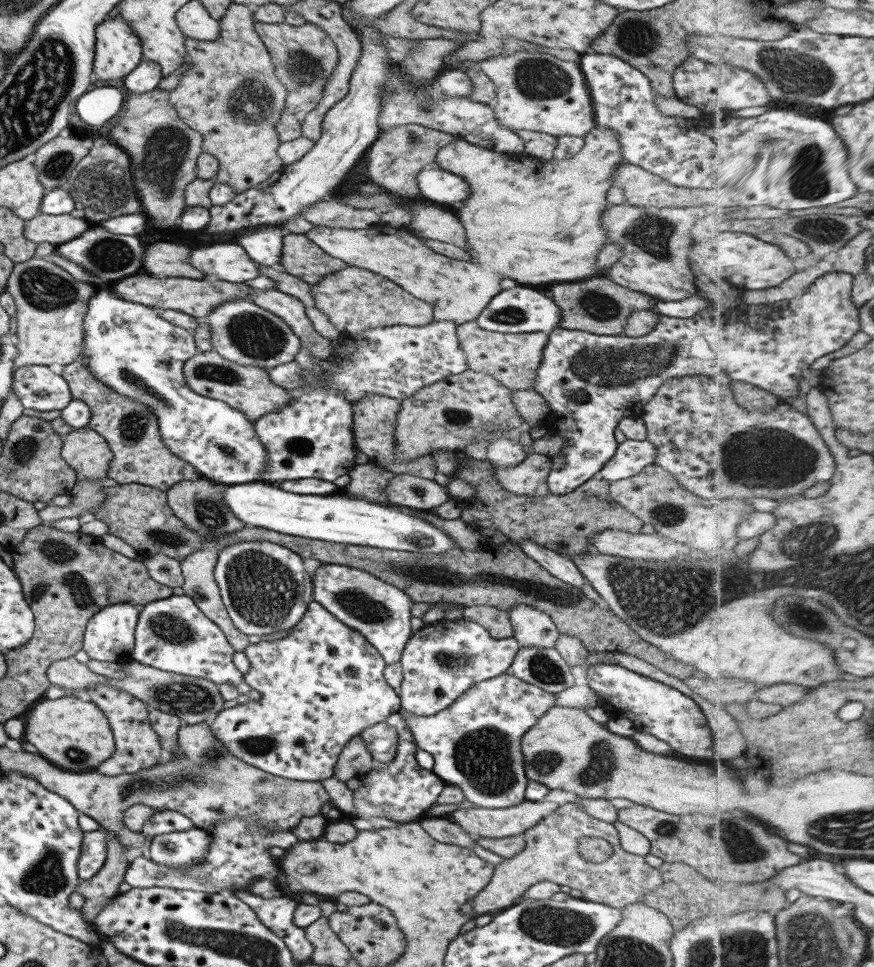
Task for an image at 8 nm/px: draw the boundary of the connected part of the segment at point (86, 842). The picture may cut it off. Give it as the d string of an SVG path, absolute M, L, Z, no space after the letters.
M103 829L82 833L81 852L77 858L80 881L91 879L101 868L107 854L107 838Z

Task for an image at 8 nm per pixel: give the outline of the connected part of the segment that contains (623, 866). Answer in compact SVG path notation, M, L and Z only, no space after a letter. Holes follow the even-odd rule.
M573 802L557 806L554 812L551 812L546 818L537 822L536 825L525 830L521 835L524 838L523 849L517 852L514 857L503 859L502 863L498 863L493 867L489 883L472 898L471 908L473 913L469 917L476 917L480 914L496 914L502 911L511 906L514 903L514 899L519 899L525 890L528 890L537 882L555 882L559 886L576 889L581 892L581 899L605 904L616 909L621 909L623 906L636 902L639 900L639 897L650 893L662 885L661 874L659 874L656 868L647 865L643 857L629 854L620 847L617 831L612 823L589 817L589 814L586 814ZM582 836L603 838L612 846L613 853L599 863L583 860L579 856L579 851L577 851L577 840Z

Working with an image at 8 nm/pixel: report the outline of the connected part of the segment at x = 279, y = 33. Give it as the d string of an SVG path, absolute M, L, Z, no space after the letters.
M254 21L253 28L270 56L276 77L288 90L284 110L301 119L309 110L315 108L322 96L325 80L336 68L338 54L335 44L331 42L331 38L325 38L321 30L317 30L317 26L309 26L307 23L290 26L285 22L269 24Z

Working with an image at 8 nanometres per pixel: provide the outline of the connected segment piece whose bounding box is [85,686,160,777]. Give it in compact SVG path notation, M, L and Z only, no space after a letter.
M95 686L85 690L89 700L105 715L114 741L113 755L101 765L97 765L95 772L105 777L115 777L123 774L134 774L154 766L160 756L160 745L157 734L149 726L147 706L133 698L129 692L111 688L111 686Z

